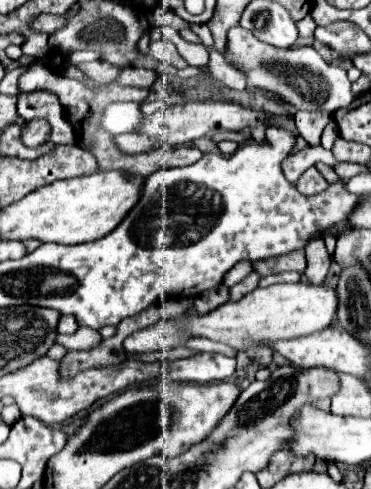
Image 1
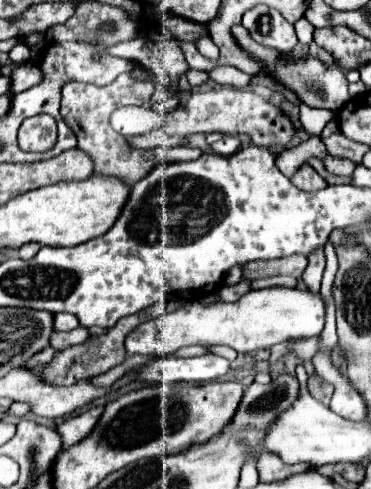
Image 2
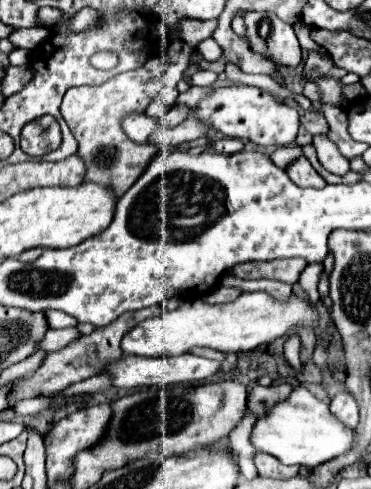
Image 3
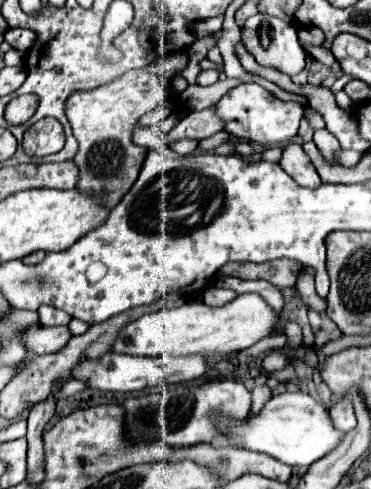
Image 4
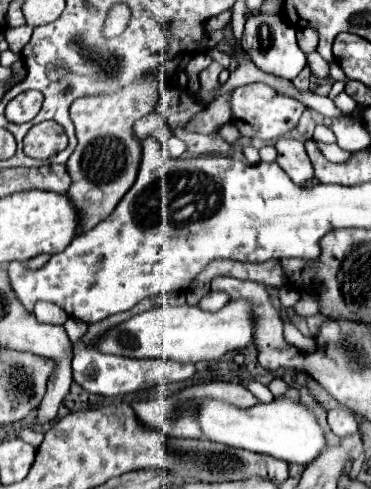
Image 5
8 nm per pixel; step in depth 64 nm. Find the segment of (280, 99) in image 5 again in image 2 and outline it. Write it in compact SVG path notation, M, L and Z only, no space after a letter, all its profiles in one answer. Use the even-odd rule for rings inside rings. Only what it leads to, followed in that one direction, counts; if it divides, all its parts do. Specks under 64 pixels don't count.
M220 88L220 90L192 94L186 108L176 108L164 114L162 128L168 136L186 136L186 138L210 132L220 132L230 136L248 134L256 146L264 148L286 148L286 144L294 136L294 124L284 110L266 102L262 96L240 88Z

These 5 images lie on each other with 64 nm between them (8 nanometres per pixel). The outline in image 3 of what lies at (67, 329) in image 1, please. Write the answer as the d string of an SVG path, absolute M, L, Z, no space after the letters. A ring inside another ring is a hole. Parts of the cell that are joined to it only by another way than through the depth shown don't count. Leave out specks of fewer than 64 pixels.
M44 310L44 316L48 322L48 328L68 328L68 326L76 324L76 318L68 316L60 310Z

